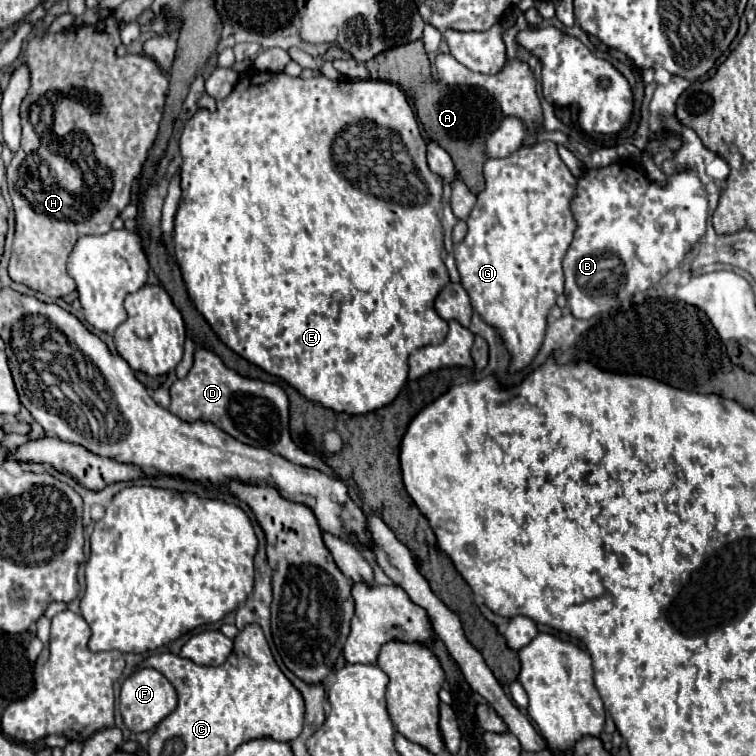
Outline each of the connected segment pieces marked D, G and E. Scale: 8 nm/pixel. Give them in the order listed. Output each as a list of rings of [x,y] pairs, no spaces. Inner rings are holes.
[[[197,349],[195,365],[189,371],[189,375],[185,379],[177,379],[171,385],[169,411],[187,423],[209,421],[245,445],[269,449],[271,453],[277,453],[289,459],[291,463],[311,467],[325,475],[337,477],[335,471],[319,455],[307,453],[293,443],[289,435],[289,427],[287,427],[289,401],[287,401],[285,391],[273,383],[263,383],[263,381],[241,377],[239,373],[227,369],[213,351]]]
[[[551,141],[537,143],[535,147],[521,147],[505,159],[485,161],[485,191],[477,195],[477,203],[467,219],[467,237],[455,245],[455,265],[461,275],[461,285],[469,293],[473,311],[497,331],[505,351],[511,357],[509,373],[525,369],[537,355],[543,337],[549,309],[563,293],[563,255],[575,233],[575,217],[569,203],[575,195],[577,179],[557,153]]]
[[[249,71],[245,73],[239,83],[235,85],[235,89],[231,91],[229,97],[225,97],[223,101],[217,101],[217,111],[209,113],[205,109],[197,111],[185,125],[183,135],[181,135],[181,189],[183,189],[183,197],[181,197],[181,205],[179,211],[175,215],[175,251],[177,251],[177,261],[183,273],[183,281],[187,287],[187,293],[195,305],[195,309],[207,319],[207,323],[211,325],[211,329],[217,333],[217,337],[229,347],[233,349],[237,355],[241,355],[243,359],[247,359],[249,363],[261,367],[263,371],[281,377],[283,381],[287,381],[291,387],[295,387],[305,399],[321,403],[327,409],[333,409],[337,413],[349,413],[349,415],[365,415],[369,411],[377,411],[381,409],[381,405],[389,405],[389,401],[393,401],[393,397],[397,397],[397,393],[401,391],[401,387],[407,381],[407,373],[409,373],[409,353],[415,353],[419,347],[425,345],[439,345],[445,339],[445,333],[449,331],[447,321],[441,319],[433,307],[437,293],[449,283],[449,273],[447,267],[443,263],[443,229],[441,229],[441,221],[439,221],[439,207],[441,207],[441,193],[443,193],[443,181],[441,177],[437,177],[435,173],[431,173],[431,169],[427,167],[427,157],[425,157],[425,141],[421,137],[417,119],[413,109],[409,107],[409,101],[405,97],[405,93],[387,81],[349,81],[345,83],[347,87],[341,85],[341,81],[331,81],[325,75],[317,75],[311,79],[301,79],[301,77],[289,77],[285,73],[261,73],[261,71]]]

